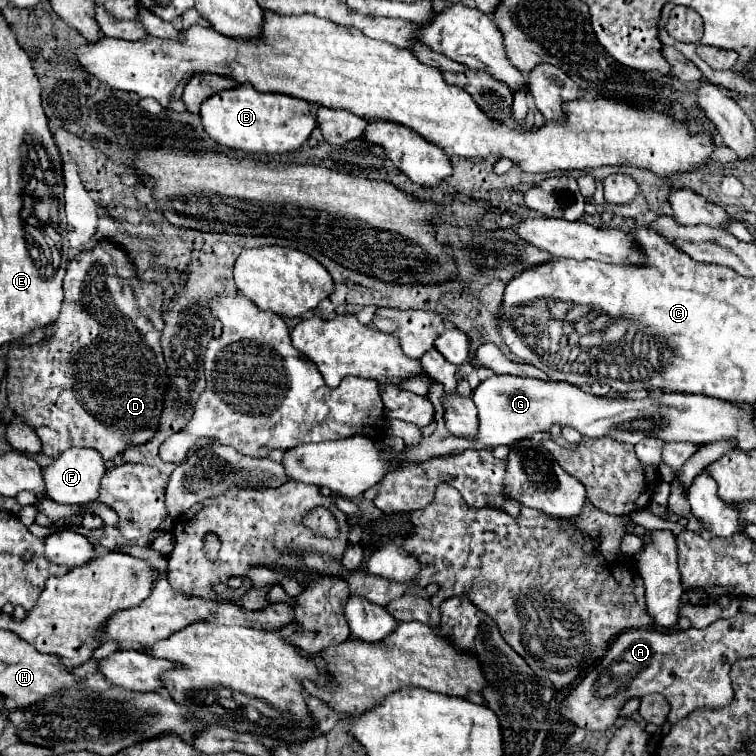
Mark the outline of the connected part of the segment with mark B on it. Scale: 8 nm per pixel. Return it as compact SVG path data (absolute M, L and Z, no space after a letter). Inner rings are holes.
M244 83L208 97L200 105L204 131L222 147L244 153L288 153L296 151L316 127L316 115L308 101L284 93L260 93Z

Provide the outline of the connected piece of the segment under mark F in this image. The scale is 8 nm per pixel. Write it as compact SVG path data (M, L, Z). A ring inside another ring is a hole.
M74 447L64 451L52 465L44 467L42 471L46 479L46 497L54 499L56 503L84 505L100 497L100 479L106 475L106 461L96 449Z

